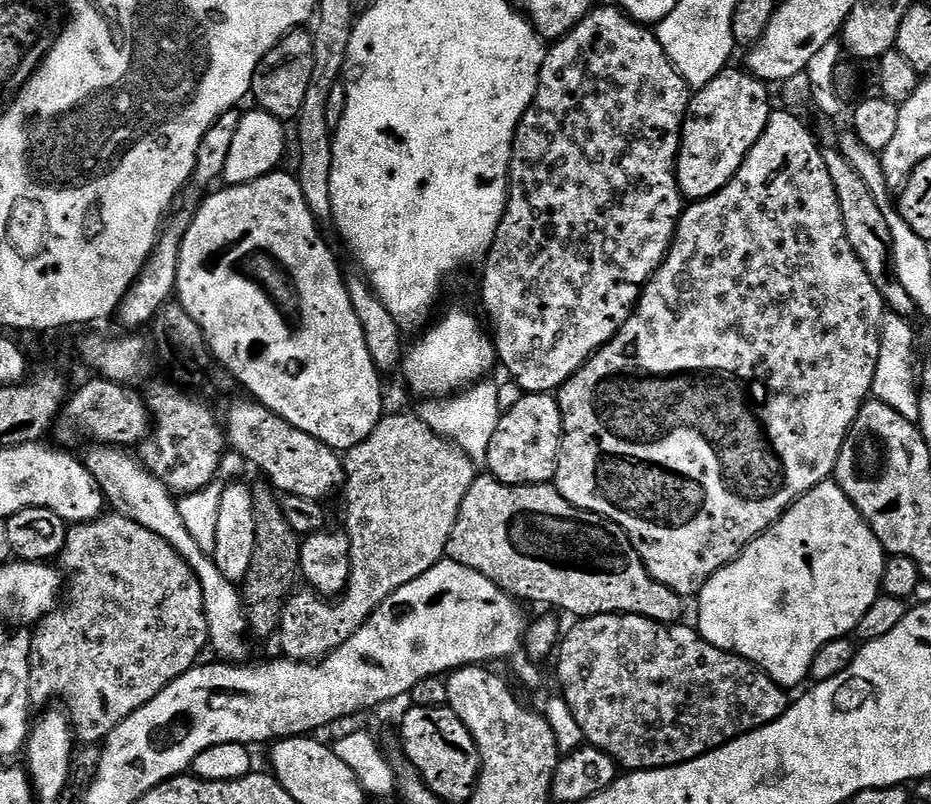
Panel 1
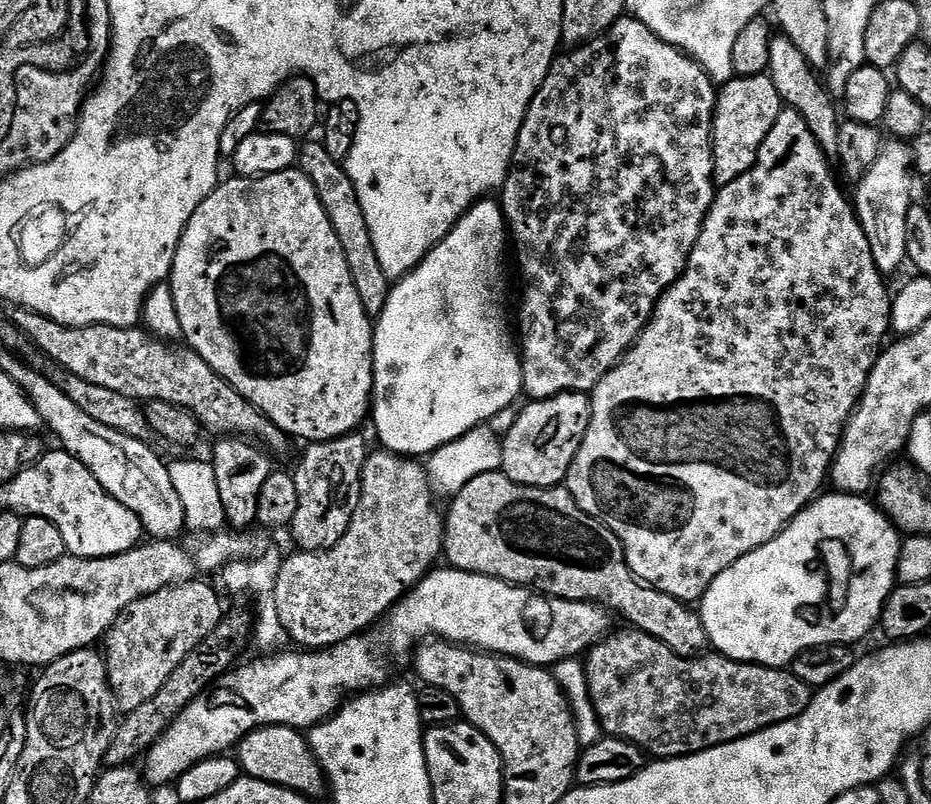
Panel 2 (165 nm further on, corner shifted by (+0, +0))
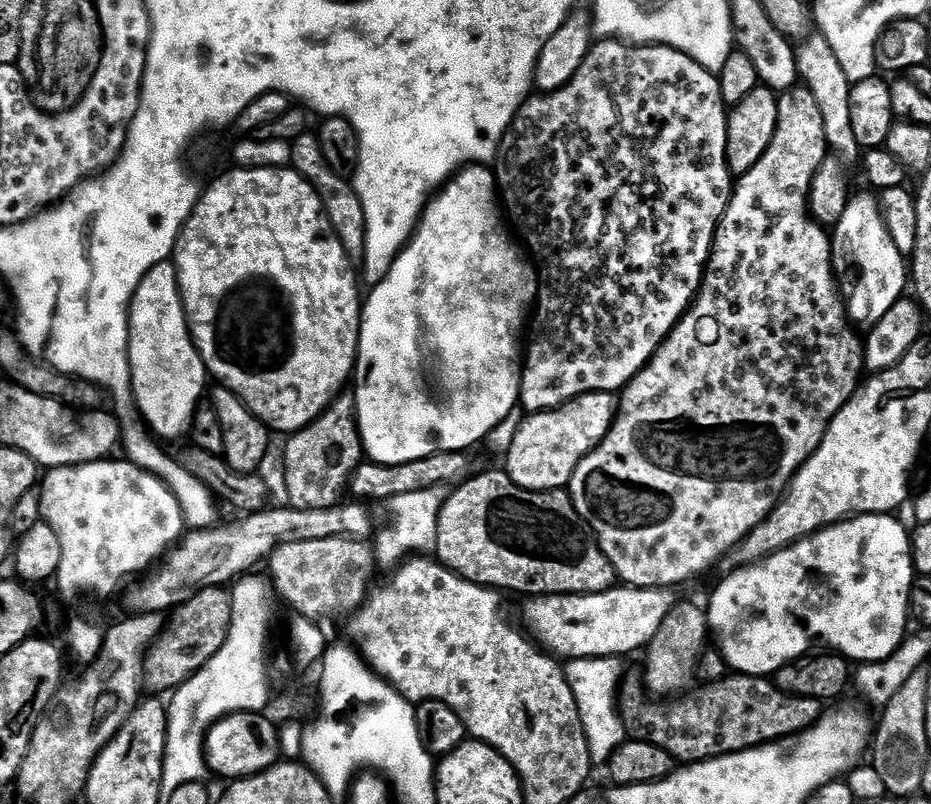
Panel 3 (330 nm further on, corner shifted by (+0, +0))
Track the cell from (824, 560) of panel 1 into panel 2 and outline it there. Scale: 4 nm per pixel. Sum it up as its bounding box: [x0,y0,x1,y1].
[698,494,901,668]

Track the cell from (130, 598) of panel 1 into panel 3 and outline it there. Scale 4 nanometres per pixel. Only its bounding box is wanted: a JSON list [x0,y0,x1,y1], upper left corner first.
[142,587,232,694]

